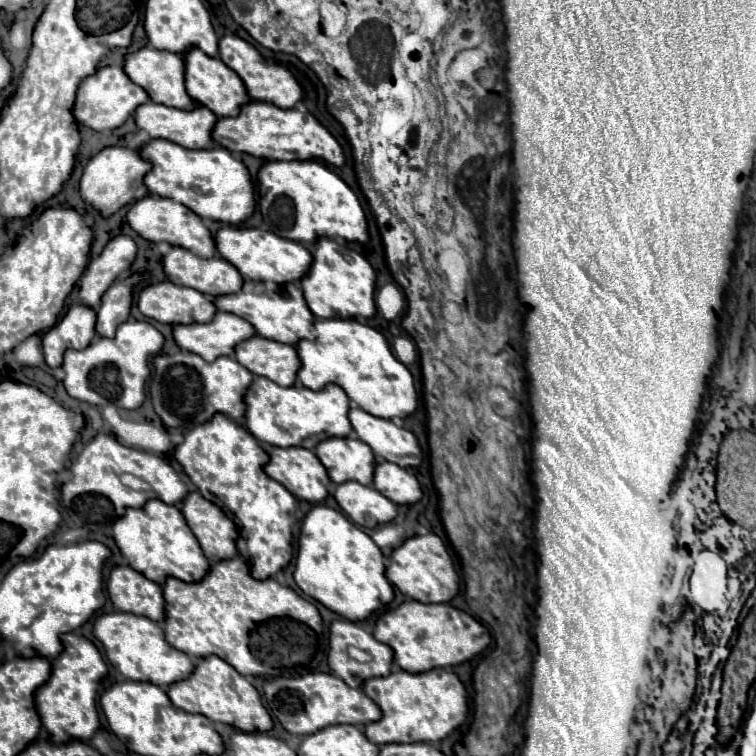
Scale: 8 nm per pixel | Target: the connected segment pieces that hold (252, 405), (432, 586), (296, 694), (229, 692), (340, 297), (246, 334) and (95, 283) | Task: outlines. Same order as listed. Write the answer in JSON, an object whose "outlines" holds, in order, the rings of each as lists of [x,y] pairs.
{"outlines":[[[[256,376],[244,396],[244,402],[248,406],[246,408],[248,432],[256,440],[272,446],[280,448],[302,446],[314,450],[316,444],[326,438],[346,438],[352,432],[352,424],[348,420],[350,398],[336,384],[328,384],[324,390],[314,392],[302,384],[282,388],[268,378]]],[[[436,534],[428,536],[412,536],[404,540],[400,548],[396,548],[390,556],[390,564],[386,568],[386,578],[406,596],[418,602],[450,602],[460,588],[460,578],[454,568],[454,560]]],[[[314,672],[298,678],[272,678],[264,684],[264,698],[268,712],[292,734],[308,736],[332,724],[370,724],[382,718],[382,710],[364,694],[364,690],[350,688],[334,674]]],[[[218,656],[198,660],[192,676],[168,686],[168,696],[174,702],[174,706],[178,706],[184,712],[202,714],[208,720],[234,726],[242,732],[268,732],[274,726],[270,714],[266,712],[260,700],[258,690]]],[[[320,238],[314,246],[314,262],[300,282],[304,298],[316,318],[372,318],[376,314],[374,290],[376,274],[368,260],[358,252],[340,246],[330,238]]],[[[222,310],[216,312],[212,322],[174,326],[176,344],[208,362],[218,356],[234,356],[234,348],[252,336],[256,336],[256,330],[248,320]]],[[[130,236],[112,238],[100,256],[92,258],[84,276],[80,278],[80,300],[82,304],[98,308],[102,294],[124,270],[132,266],[136,258],[136,244]]]]}

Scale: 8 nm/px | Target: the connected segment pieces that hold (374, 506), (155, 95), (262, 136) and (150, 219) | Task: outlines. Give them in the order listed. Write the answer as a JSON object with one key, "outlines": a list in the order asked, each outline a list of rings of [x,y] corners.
{"outlines":[[[[344,482],[336,488],[334,498],[338,506],[350,516],[350,520],[362,528],[374,528],[396,518],[396,504],[372,486]]],[[[150,46],[134,52],[134,54],[126,54],[124,58],[124,70],[130,76],[132,82],[136,82],[138,86],[142,86],[152,102],[164,104],[164,106],[172,106],[178,110],[190,110],[196,108],[194,100],[190,100],[186,86],[184,86],[184,72],[186,72],[186,62],[182,60],[182,56],[166,52],[166,50],[154,50]]],[[[250,102],[242,108],[240,116],[220,118],[214,132],[214,142],[228,150],[246,152],[264,160],[324,160],[332,166],[346,162],[338,140],[308,112],[300,108],[278,108],[268,102]]],[[[146,196],[138,202],[132,204],[130,212],[128,212],[128,224],[146,240],[150,242],[168,242],[180,248],[186,248],[190,252],[194,252],[196,256],[202,258],[214,258],[214,238],[210,234],[210,230],[206,228],[204,234],[204,222],[198,214],[194,214],[192,210],[188,210],[184,204],[178,204],[170,198],[162,198],[162,196]]]]}

